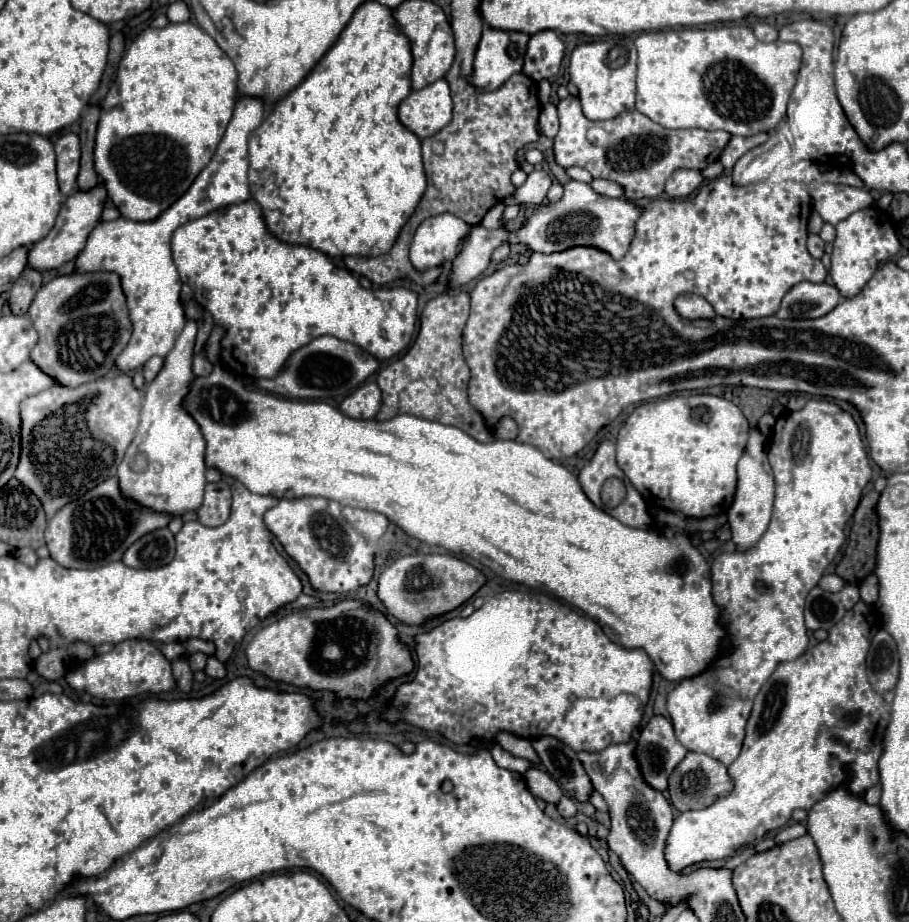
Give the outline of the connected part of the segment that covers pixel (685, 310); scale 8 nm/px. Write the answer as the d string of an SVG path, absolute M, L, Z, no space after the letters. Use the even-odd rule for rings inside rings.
M684 293L676 299L674 303L676 311L686 317L686 319L714 319L716 313L712 309L712 305L704 299L704 297L698 297L698 295L692 295L692 293Z

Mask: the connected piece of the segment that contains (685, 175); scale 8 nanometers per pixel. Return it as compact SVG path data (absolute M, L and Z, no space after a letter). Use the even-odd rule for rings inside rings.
M678 169L666 181L666 195L668 197L688 197L702 185L704 177L696 169Z

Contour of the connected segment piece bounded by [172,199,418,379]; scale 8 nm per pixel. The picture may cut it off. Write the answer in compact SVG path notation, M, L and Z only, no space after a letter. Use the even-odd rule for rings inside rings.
M254 199L230 205L222 211L212 211L178 227L172 235L172 255L180 279L190 285L198 305L212 315L214 325L222 325L226 329L220 359L224 367L236 375L266 379L276 377L278 369L286 365L286 357L290 357L294 349L300 349L314 337L326 333L338 339L350 339L350 343L366 349L380 361L392 359L412 341L418 303L418 297L412 291L402 287L364 289L350 271L336 267L324 253L312 247L294 247L274 239L268 233L262 211Z

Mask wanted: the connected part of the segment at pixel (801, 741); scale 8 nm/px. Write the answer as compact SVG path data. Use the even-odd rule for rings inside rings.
M852 607L838 625L828 631L828 639L808 649L796 661L778 665L772 677L764 683L754 699L754 707L746 725L746 739L740 757L728 767L734 779L734 789L718 799L714 805L700 811L686 811L674 819L672 831L666 839L666 861L674 871L702 861L728 859L736 849L760 839L768 831L782 829L794 809L810 809L828 791L850 785L850 793L864 793L880 783L878 757L882 755L882 741L890 721L890 705L882 695L874 693L866 677L866 656L872 629L864 617L862 607Z

